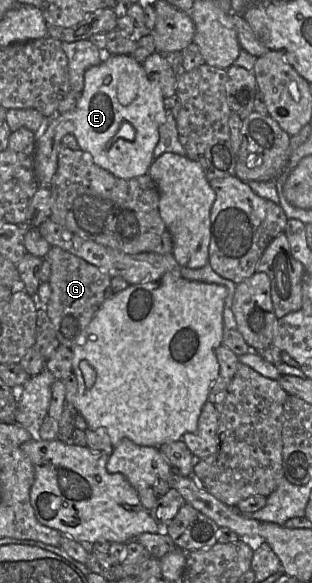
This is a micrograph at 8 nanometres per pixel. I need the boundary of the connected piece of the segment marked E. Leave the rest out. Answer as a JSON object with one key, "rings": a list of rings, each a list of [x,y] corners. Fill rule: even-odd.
{"rings":[[[103,53],[102,62],[99,65],[88,68],[84,73],[84,88],[76,108],[72,111],[56,114],[52,118],[48,118],[46,125],[37,135],[34,153],[34,172],[39,187],[50,187],[57,171],[59,148],[62,144],[63,137],[67,134],[73,135],[76,138],[80,149],[90,153],[96,165],[118,178],[131,179],[148,174],[149,168],[155,160],[153,158],[153,152],[159,142],[159,127],[166,121],[164,99],[159,84],[148,78],[143,65],[138,63],[132,55],[110,55]],[[123,73],[136,76],[139,86],[136,98],[128,106],[121,105],[117,99],[118,81]],[[123,122],[128,122],[134,127],[134,140],[128,141],[117,138],[117,132]]]}

